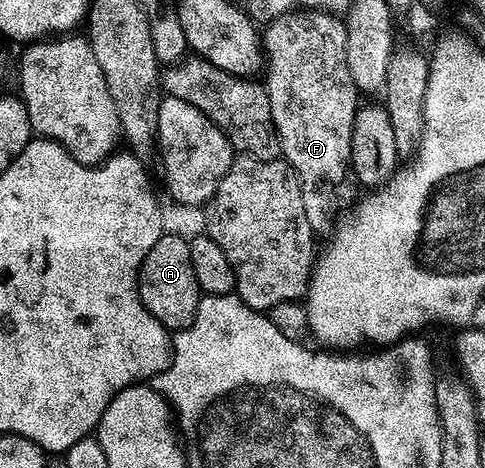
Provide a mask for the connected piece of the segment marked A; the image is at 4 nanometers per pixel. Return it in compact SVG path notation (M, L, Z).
M164 232L149 248L139 269L139 298L149 308L149 312L168 332L178 332L189 328L197 316L201 291L197 276L193 276L193 256L191 243L179 234Z

